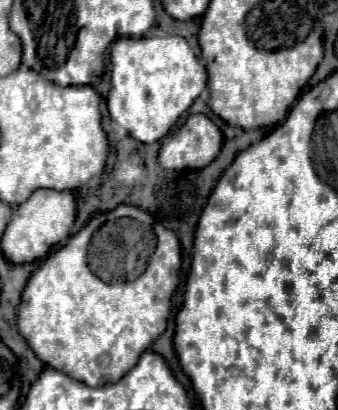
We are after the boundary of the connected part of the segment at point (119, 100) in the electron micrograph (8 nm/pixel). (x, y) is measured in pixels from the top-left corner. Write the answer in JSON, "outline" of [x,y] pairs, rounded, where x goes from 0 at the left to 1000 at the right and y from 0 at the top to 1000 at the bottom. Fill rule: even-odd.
{"outline":[[[527,85],[491,90],[414,90],[414,95],[349,95],[325,124],[331,149],[331,217],[320,227],[320,271],[331,290],[385,320],[385,329],[420,349],[462,349],[479,339],[527,295],[527,285],[562,266],[580,237],[609,212],[609,168],[562,120],[556,100]]]}

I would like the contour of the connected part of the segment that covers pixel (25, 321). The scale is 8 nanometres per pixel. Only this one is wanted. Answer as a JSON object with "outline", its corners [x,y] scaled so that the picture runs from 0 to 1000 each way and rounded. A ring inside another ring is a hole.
{"outline":[[[349,500],[337,515],[272,529],[260,549],[243,554],[243,563],[207,578],[207,588],[178,612],[154,617],[95,666],[65,715],[65,739],[53,749],[53,802],[65,822],[83,832],[83,841],[101,851],[101,861],[136,890],[207,915],[213,924],[260,944],[302,944],[314,934],[355,929],[367,910],[379,910],[402,890],[408,871],[491,807],[509,749],[506,729],[530,690],[530,583],[521,583],[515,627],[473,627],[462,607],[467,578],[450,554],[462,549],[456,534],[432,529],[432,520],[402,520],[402,529],[379,529],[379,515],[420,510],[396,500]]]}

